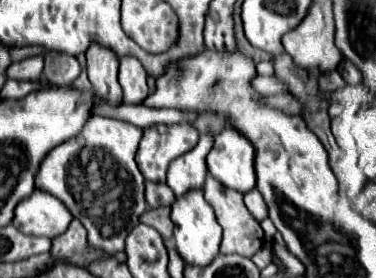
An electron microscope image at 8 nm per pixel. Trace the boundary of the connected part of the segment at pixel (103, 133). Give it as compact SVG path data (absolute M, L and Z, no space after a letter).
M90 116L78 136L50 150L36 174L36 188L56 196L88 230L88 242L110 254L124 250L128 232L146 210L144 176L134 162L142 132L124 120Z

